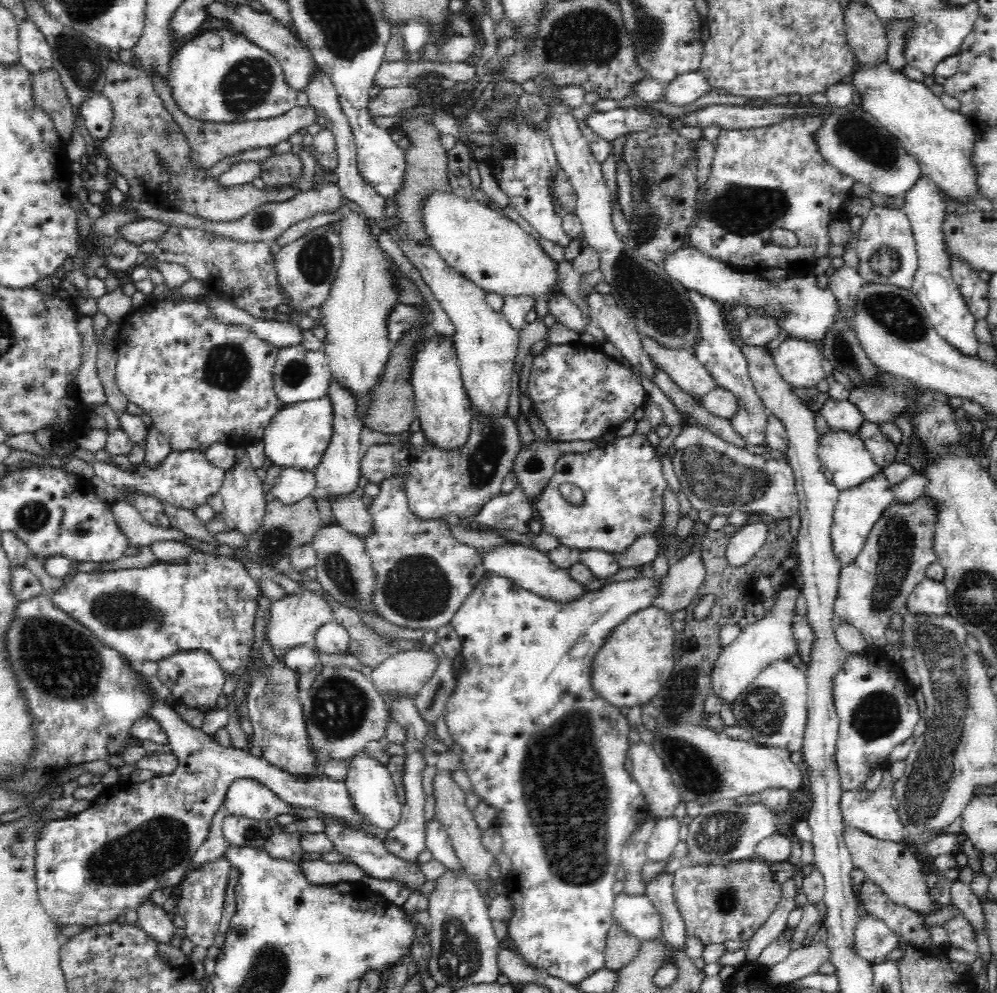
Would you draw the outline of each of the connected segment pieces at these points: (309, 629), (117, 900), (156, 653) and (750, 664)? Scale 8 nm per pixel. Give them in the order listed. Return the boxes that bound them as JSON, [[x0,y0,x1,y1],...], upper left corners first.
[[264,586,332,662],[35,701,387,929],[46,549,260,680],[711,586,800,708]]

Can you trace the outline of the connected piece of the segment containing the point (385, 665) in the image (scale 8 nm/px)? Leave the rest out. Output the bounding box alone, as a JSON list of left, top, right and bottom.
[365,647,438,744]

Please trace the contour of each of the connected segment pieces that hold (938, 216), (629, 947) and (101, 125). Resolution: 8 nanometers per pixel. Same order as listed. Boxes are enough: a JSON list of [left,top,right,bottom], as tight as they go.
[[902,175,979,357],[605,922,642,972],[80,93,113,143]]

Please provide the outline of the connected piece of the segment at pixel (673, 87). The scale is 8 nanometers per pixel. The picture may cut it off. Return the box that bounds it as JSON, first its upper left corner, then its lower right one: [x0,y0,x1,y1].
[661,71,710,107]

